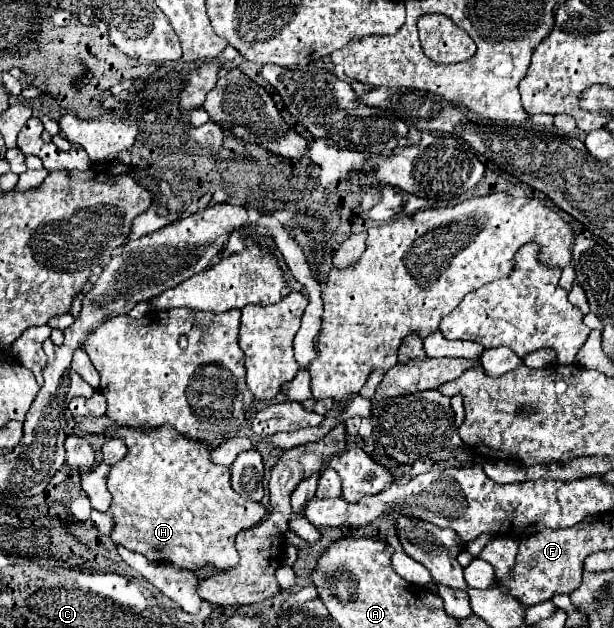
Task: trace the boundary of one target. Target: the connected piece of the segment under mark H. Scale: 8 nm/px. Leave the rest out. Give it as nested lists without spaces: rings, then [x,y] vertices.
[[[162,425],[152,431],[140,431],[134,427],[110,427],[104,431],[108,437],[118,437],[126,443],[128,455],[112,465],[108,475],[108,491],[112,493],[110,515],[114,519],[112,541],[146,555],[152,563],[172,563],[172,567],[180,567],[180,571],[200,571],[204,575],[206,567],[214,569],[232,569],[238,563],[238,551],[234,547],[234,537],[254,527],[262,521],[266,509],[260,503],[242,499],[230,487],[230,471],[212,463],[210,447],[194,441],[178,433],[174,427]]]

